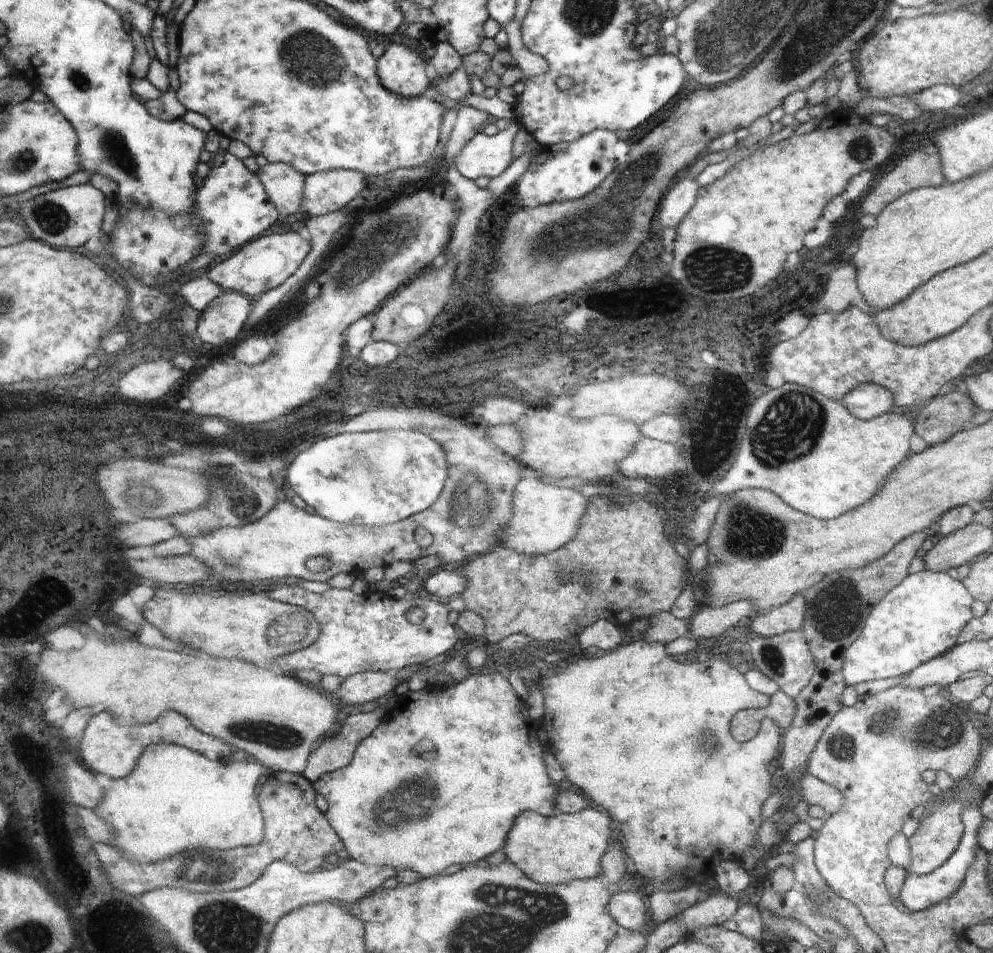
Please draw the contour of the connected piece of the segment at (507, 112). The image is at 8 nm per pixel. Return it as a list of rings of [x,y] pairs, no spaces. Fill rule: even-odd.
[[[475,74],[467,75],[471,84],[471,91],[469,99],[463,100],[459,105],[470,105],[476,110],[484,111],[491,116],[491,119],[499,122],[502,128],[506,128],[506,122],[515,120],[515,107],[512,104],[506,103],[498,97],[487,98],[483,97],[485,89],[484,84],[479,76]]]

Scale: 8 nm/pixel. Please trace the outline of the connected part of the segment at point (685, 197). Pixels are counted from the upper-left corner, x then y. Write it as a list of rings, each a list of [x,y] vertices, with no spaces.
[[[683,175],[679,178],[676,186],[668,192],[667,198],[661,204],[658,228],[676,228],[694,206],[699,187],[696,179],[691,176]]]

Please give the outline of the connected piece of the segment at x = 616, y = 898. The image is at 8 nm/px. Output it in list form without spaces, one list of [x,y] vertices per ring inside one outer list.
[[[615,888],[607,904],[607,911],[615,919],[616,924],[628,930],[644,930],[642,926],[650,922],[642,898],[634,894],[634,891],[623,892]]]

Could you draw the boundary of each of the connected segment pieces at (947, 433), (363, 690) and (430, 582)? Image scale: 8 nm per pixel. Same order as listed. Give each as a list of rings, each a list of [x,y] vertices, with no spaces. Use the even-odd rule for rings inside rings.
[[[953,389],[913,412],[918,433],[928,446],[944,442],[967,422],[974,420],[977,407],[971,404],[969,398],[966,393]]]
[[[367,671],[344,679],[336,692],[344,704],[356,706],[390,695],[397,684],[398,676],[394,673]]]
[[[440,570],[421,581],[422,588],[418,594],[431,594],[432,598],[444,601],[460,596],[467,588],[467,580],[458,571]]]

